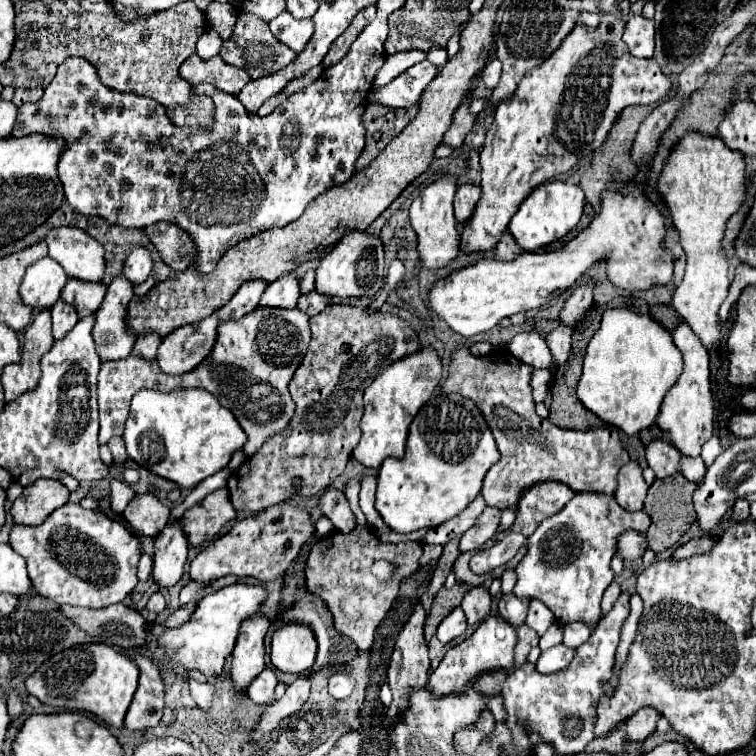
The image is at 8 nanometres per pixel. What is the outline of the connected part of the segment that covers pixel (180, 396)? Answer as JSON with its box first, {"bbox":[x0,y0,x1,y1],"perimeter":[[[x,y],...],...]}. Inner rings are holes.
{"bbox":[124,388,246,488],"perimeter":[[[202,388],[174,390],[170,394],[140,390],[132,398],[124,442],[128,456],[136,464],[182,488],[194,488],[204,478],[228,466],[232,454],[246,444],[246,434],[234,414]]]}

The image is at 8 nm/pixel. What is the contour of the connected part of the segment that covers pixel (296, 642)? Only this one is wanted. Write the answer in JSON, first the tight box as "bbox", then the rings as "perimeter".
{"bbox":[272,624,316,674],"perimeter":[[[286,624],[274,632],[272,664],[282,672],[300,674],[314,664],[316,638],[310,628],[300,624]]]}

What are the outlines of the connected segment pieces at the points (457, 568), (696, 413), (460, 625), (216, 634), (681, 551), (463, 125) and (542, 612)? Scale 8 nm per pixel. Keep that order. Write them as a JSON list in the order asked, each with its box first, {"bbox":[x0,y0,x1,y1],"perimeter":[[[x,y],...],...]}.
[{"bbox":[452,552,486,588],"perimeter":[[[474,552],[460,554],[460,556],[456,558],[454,566],[452,566],[452,570],[454,570],[454,574],[456,574],[456,582],[458,582],[458,584],[466,584],[466,586],[470,586],[470,588],[474,588],[474,586],[478,586],[478,584],[484,584],[484,580],[486,580],[486,576],[476,576],[476,574],[472,574],[472,570],[470,570],[470,566],[468,566],[472,554],[474,554]]]},{"bbox":[656,322,714,456],"perimeter":[[[682,322],[674,332],[672,332],[674,344],[682,352],[684,358],[684,370],[674,382],[672,390],[666,392],[666,398],[662,400],[660,414],[656,418],[656,426],[664,432],[670,434],[670,444],[678,448],[684,456],[700,456],[702,444],[712,436],[714,430],[714,394],[710,388],[710,368],[708,368],[708,352],[700,338],[690,332],[690,326]]]},{"bbox":[436,606,466,644],"perimeter":[[[458,606],[458,608],[454,608],[454,610],[440,622],[436,636],[438,636],[438,640],[440,640],[442,644],[448,644],[450,640],[462,636],[464,632],[466,632],[466,618],[464,618],[464,610]]]},{"bbox":[160,582,266,680],"perimeter":[[[236,582],[232,586],[224,586],[218,592],[204,596],[198,602],[198,608],[194,610],[190,622],[186,622],[180,628],[166,630],[166,634],[160,638],[160,644],[182,666],[196,668],[212,680],[214,676],[222,674],[226,656],[230,656],[234,650],[240,624],[246,618],[252,618],[262,608],[264,600],[266,600],[266,590],[260,584]]]},{"bbox":[674,536,716,558],"perimeter":[[[702,536],[702,538],[696,538],[696,540],[690,540],[686,546],[678,548],[674,558],[688,558],[692,554],[702,554],[702,552],[708,552],[710,546],[714,544],[716,540],[712,536]]]},{"bbox":[444,102,476,148],"perimeter":[[[464,102],[458,112],[454,114],[454,122],[450,126],[450,130],[446,132],[444,136],[444,144],[448,146],[454,146],[454,148],[460,148],[464,144],[464,138],[466,134],[472,130],[474,126],[474,120],[476,120],[476,114],[470,112],[470,104]]]},{"bbox":[526,600,554,636],"perimeter":[[[532,600],[528,616],[526,616],[526,624],[542,636],[554,624],[554,614],[540,600]]]}]

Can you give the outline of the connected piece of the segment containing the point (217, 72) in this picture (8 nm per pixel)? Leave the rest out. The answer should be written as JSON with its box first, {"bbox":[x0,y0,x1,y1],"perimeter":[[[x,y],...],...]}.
{"bbox":[180,54,252,96],"perimeter":[[[196,54],[186,58],[186,62],[180,66],[180,76],[190,84],[214,84],[218,90],[238,96],[240,90],[252,80],[244,70],[226,64],[220,56],[212,60],[202,60]]]}

